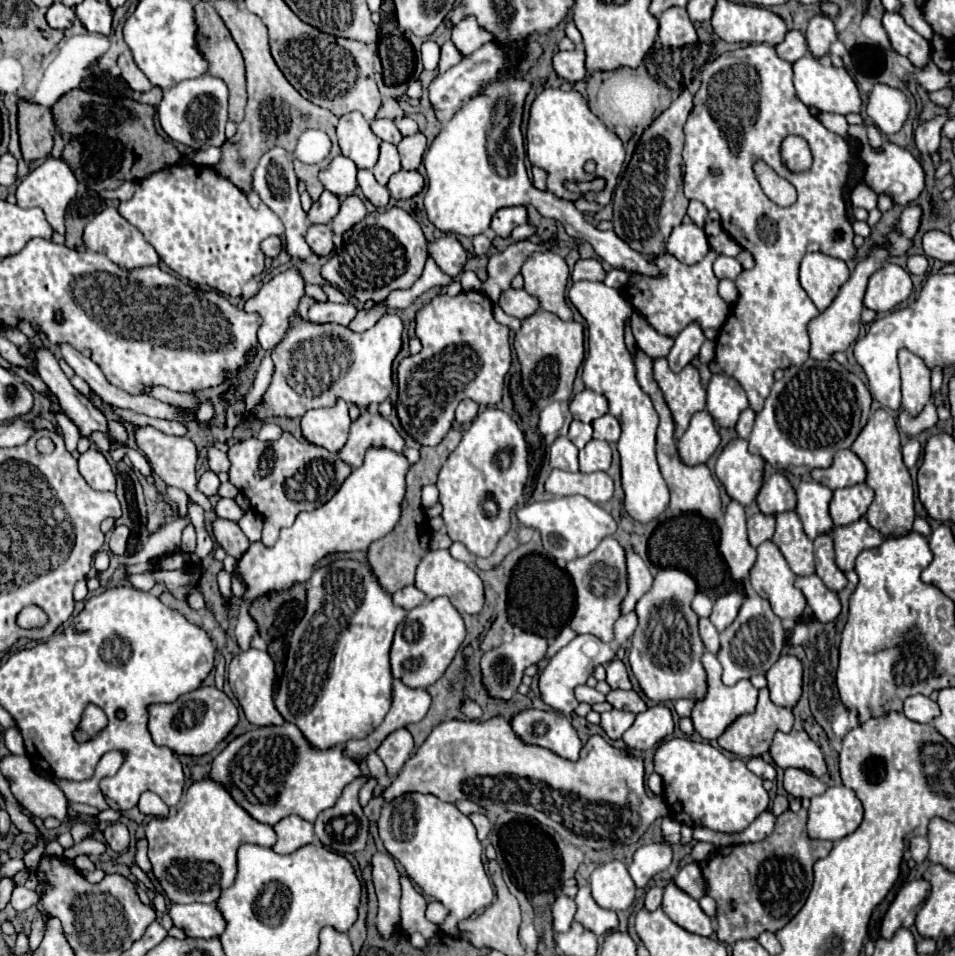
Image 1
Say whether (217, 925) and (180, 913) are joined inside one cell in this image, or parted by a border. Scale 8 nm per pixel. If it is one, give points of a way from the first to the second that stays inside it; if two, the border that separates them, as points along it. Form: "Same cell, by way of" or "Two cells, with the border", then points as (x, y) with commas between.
Same cell, by way of (202, 911)

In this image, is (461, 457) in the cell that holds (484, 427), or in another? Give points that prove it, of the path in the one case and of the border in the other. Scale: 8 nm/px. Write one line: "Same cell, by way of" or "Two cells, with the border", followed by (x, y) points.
Same cell, by way of (472, 444)

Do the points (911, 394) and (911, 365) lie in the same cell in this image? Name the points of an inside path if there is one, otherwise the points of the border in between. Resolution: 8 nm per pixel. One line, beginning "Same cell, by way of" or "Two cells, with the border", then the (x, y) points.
Same cell, by way of (913, 379)

